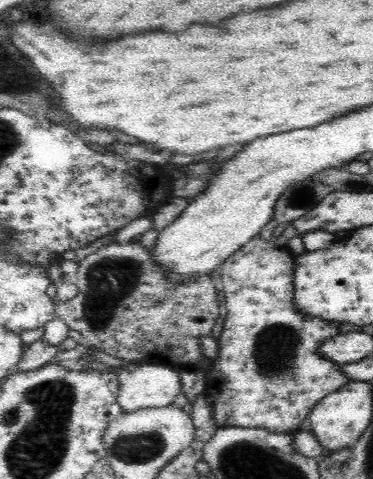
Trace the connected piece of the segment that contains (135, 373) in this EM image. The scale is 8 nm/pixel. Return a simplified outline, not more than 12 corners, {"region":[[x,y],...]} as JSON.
{"region":[[132,363],[118,372],[123,412],[172,405],[176,368]]}

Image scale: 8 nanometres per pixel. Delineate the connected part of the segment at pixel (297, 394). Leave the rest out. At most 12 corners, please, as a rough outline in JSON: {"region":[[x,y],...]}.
{"region":[[260,236],[219,267],[227,314],[204,393],[219,428],[297,432],[351,381],[341,324],[292,301]]}

